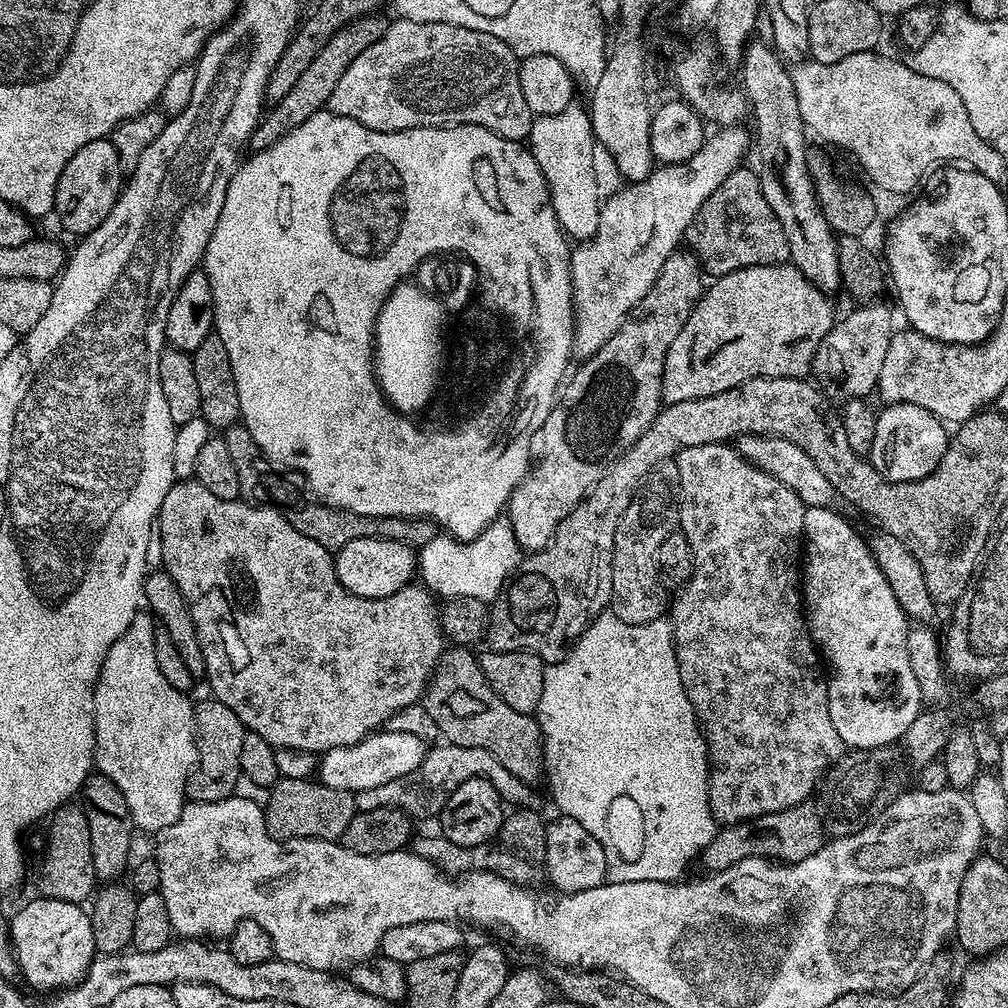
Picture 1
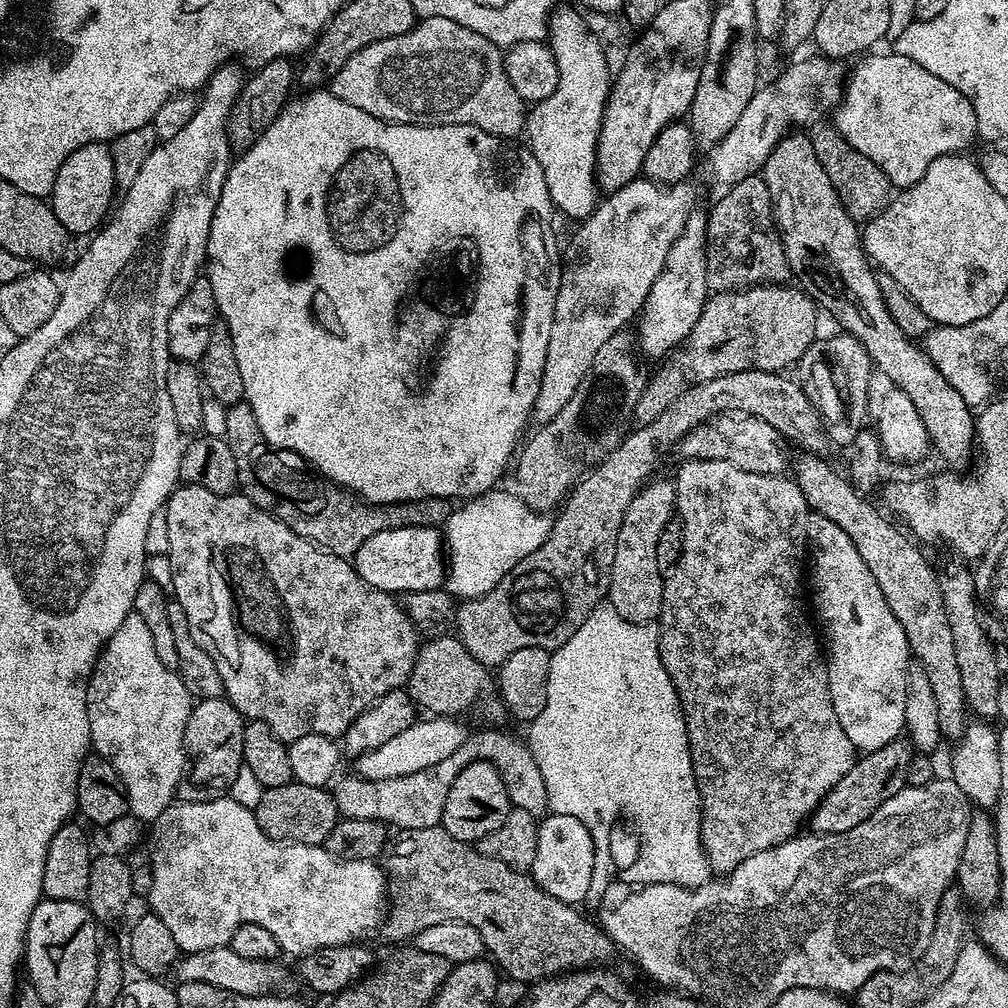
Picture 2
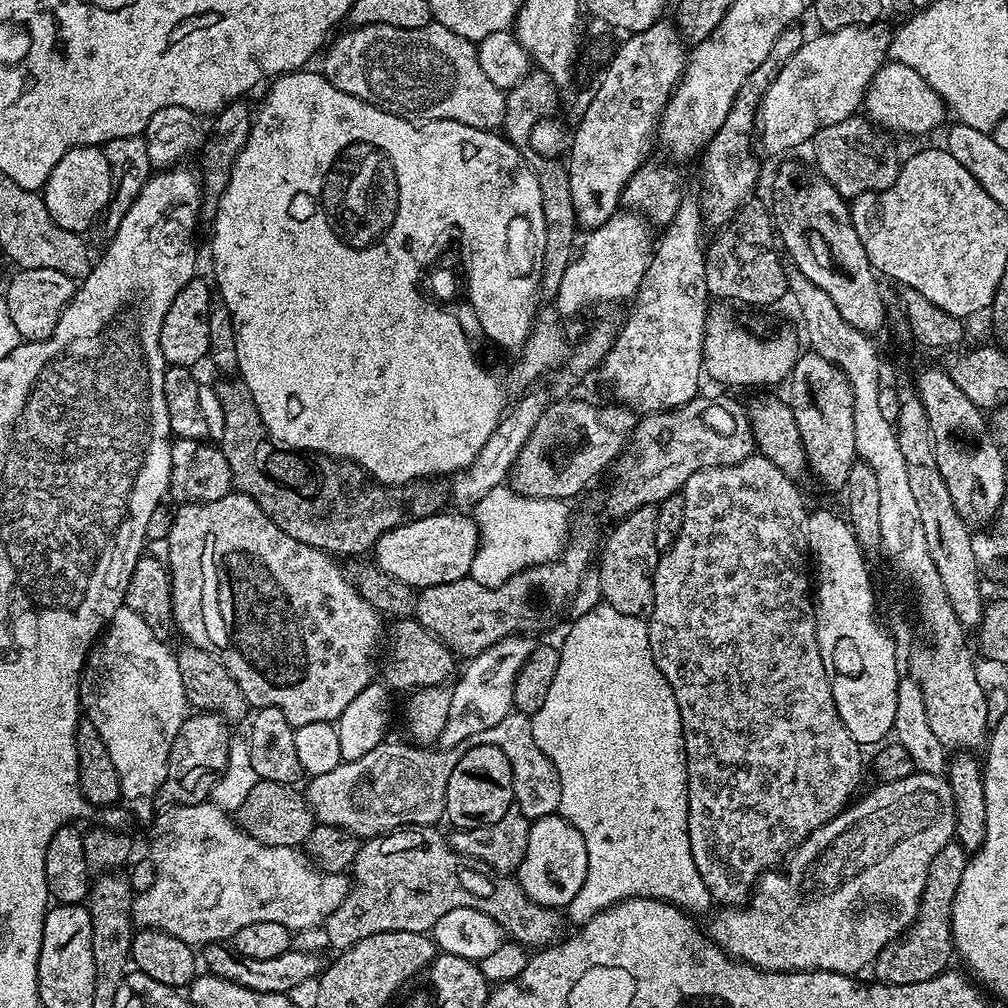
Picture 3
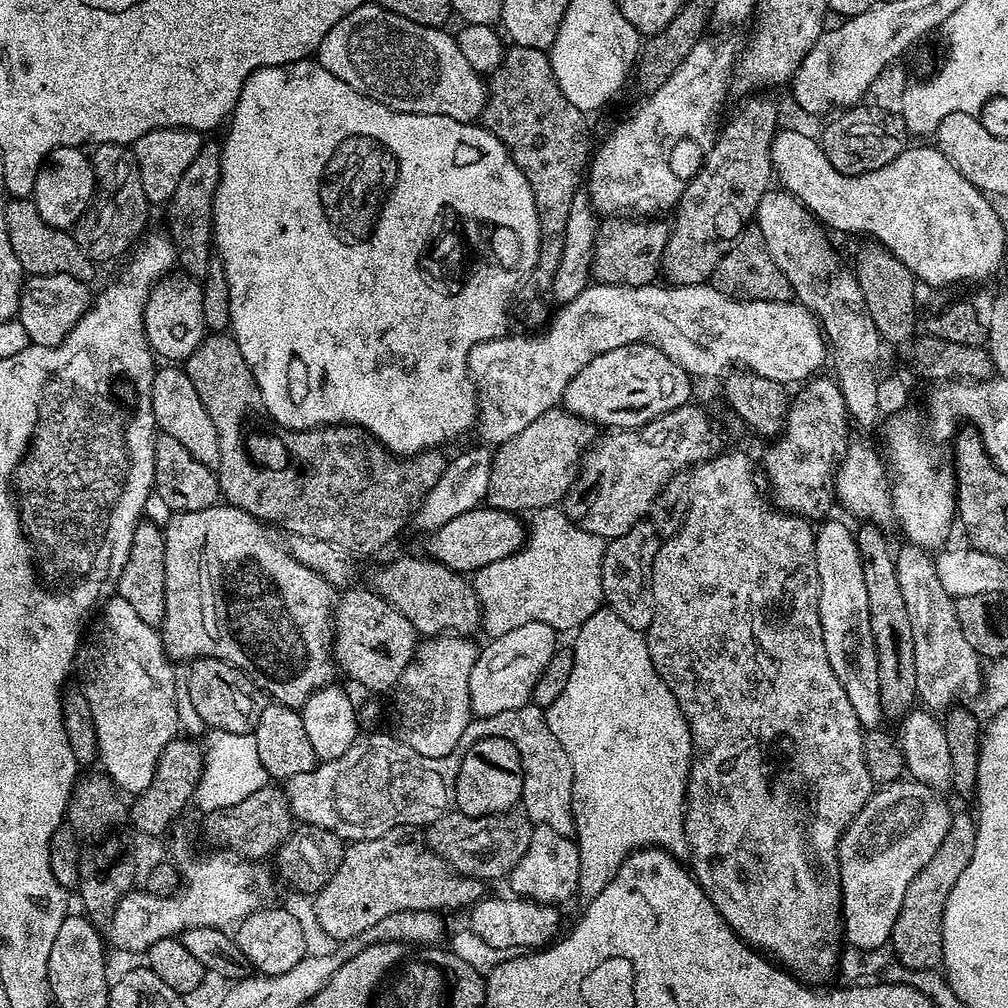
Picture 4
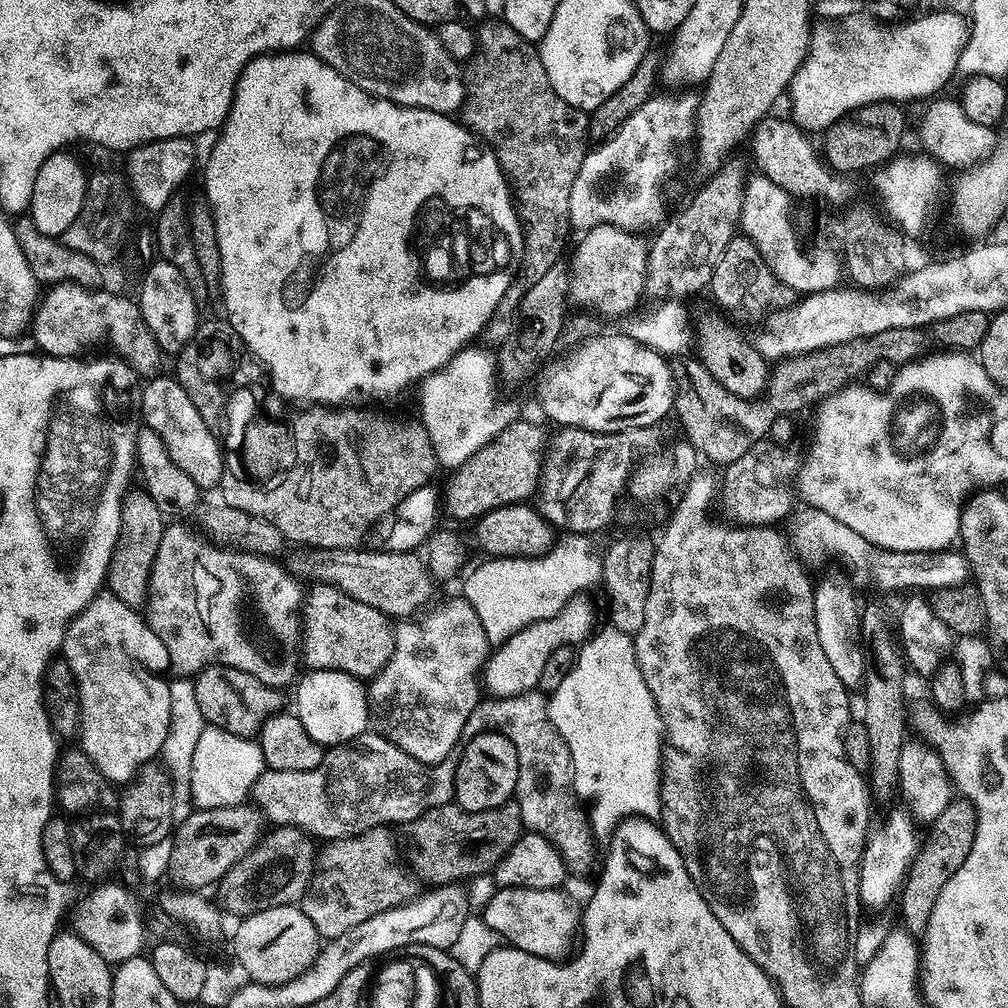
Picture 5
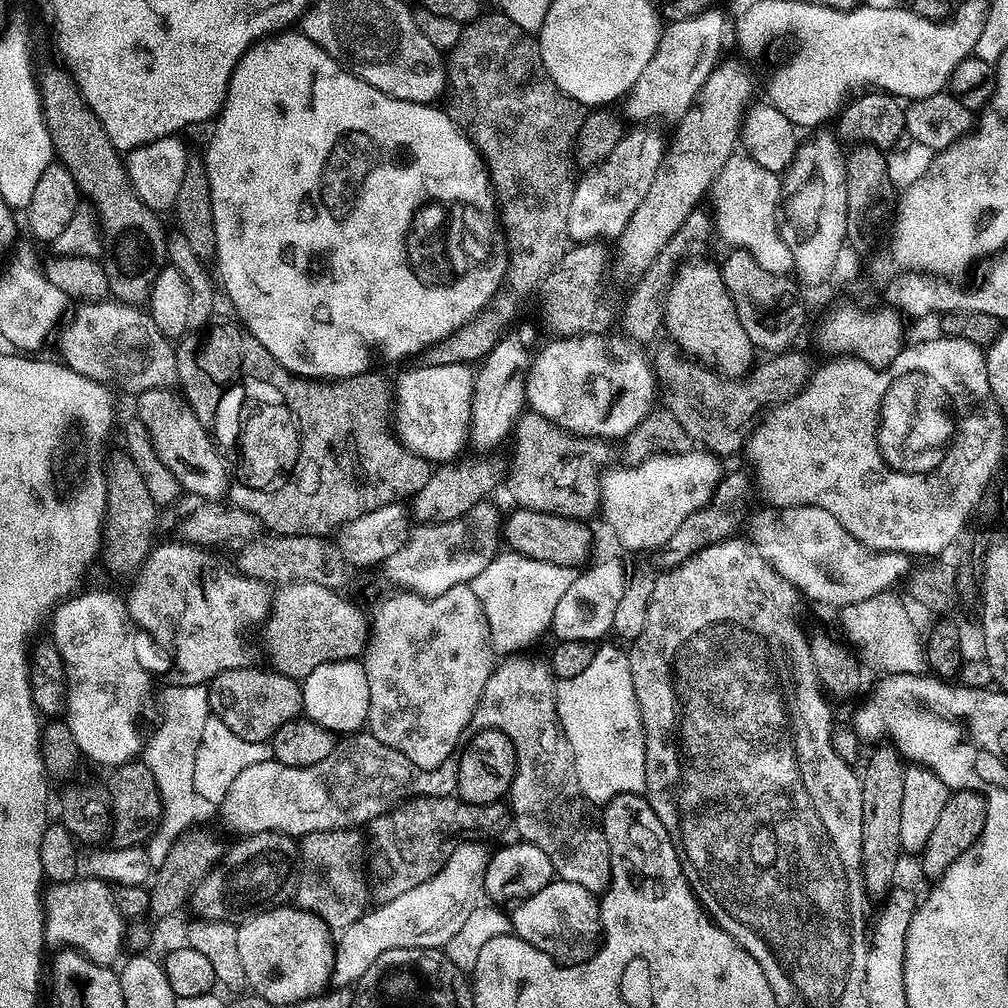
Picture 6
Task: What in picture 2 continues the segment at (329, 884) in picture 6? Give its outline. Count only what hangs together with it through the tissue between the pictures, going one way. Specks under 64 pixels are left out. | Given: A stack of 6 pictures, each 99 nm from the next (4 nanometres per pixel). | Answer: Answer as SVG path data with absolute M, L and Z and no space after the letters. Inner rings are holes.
M442 826L410 828L401 836L404 836L401 840L391 841L382 860L382 867L390 881L390 907L382 921L386 939L408 942L426 930L426 926L438 926L438 922L447 920L466 922L482 934L485 953L503 975L505 972L512 980L527 982L539 982L569 970L583 970L603 961L600 959L610 949L608 937L580 913L579 907L558 902L558 898L546 894L546 890L532 881L528 872L514 870L506 866L506 862L498 862L498 858L482 854L471 843L455 840Z

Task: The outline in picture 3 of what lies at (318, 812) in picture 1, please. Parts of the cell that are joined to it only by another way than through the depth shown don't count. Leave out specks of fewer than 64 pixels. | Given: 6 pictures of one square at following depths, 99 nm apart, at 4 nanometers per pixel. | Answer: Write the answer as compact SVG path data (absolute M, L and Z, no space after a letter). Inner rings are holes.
M257 779L254 790L246 794L246 802L235 812L234 819L242 831L250 838L262 842L266 846L299 849L300 844L309 843L314 827L312 807L308 805L308 797L299 787Z

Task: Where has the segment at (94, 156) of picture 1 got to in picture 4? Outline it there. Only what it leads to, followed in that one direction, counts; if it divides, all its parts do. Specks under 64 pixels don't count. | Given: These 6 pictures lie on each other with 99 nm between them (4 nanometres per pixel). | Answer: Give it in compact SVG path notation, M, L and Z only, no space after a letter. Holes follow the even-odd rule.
M62 146L54 149L40 165L30 199L38 214L42 214L42 222L68 230L79 222L82 214L91 206L95 192L96 175L89 153L83 147Z

